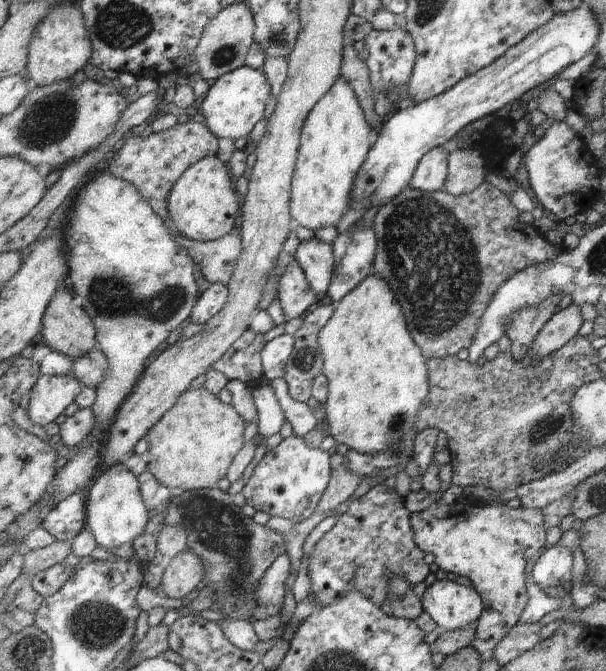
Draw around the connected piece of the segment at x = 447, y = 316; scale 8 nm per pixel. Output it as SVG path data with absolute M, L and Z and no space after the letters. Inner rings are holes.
M491 182L481 184L481 187L467 196L453 196L444 190L427 194L408 187L376 214L374 224L379 246L372 274L383 276L383 280L396 293L412 338L424 350L427 360L446 358L459 354L459 350L467 350L473 344L477 326L489 304L492 304L493 296L500 291L501 284L505 284L521 270L556 260L562 254L562 245L552 244L535 226L523 224L519 220L519 214L520 211L513 206L507 195ZM417 268L421 270L421 274L425 272L425 282L415 282Z

